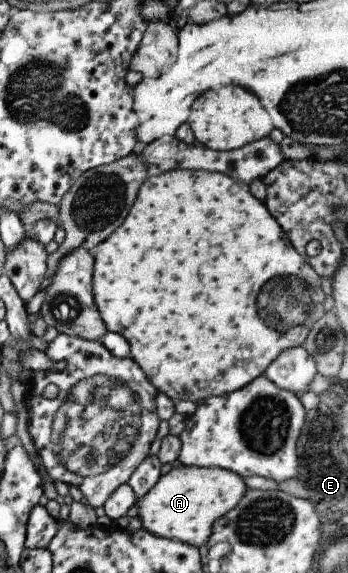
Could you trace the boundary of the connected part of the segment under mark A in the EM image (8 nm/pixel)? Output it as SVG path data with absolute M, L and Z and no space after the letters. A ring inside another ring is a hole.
M180 465L160 475L152 488L137 499L136 517L150 534L198 548L210 536L213 522L233 509L246 490L242 478L229 470Z

